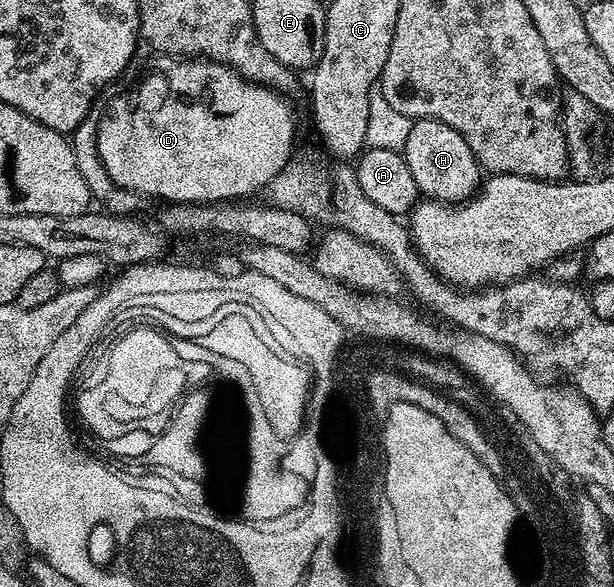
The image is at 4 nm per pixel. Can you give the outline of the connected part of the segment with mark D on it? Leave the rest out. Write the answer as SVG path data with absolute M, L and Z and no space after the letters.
M161 57L156 60L157 71L153 71L134 91L117 95L109 108L97 119L97 152L103 161L103 169L123 189L138 191L150 200L161 199L165 203L224 203L241 201L253 197L257 190L268 188L275 176L294 158L293 151L293 107L282 92L262 87L260 83L248 83L240 73L224 63L215 63L204 57Z

